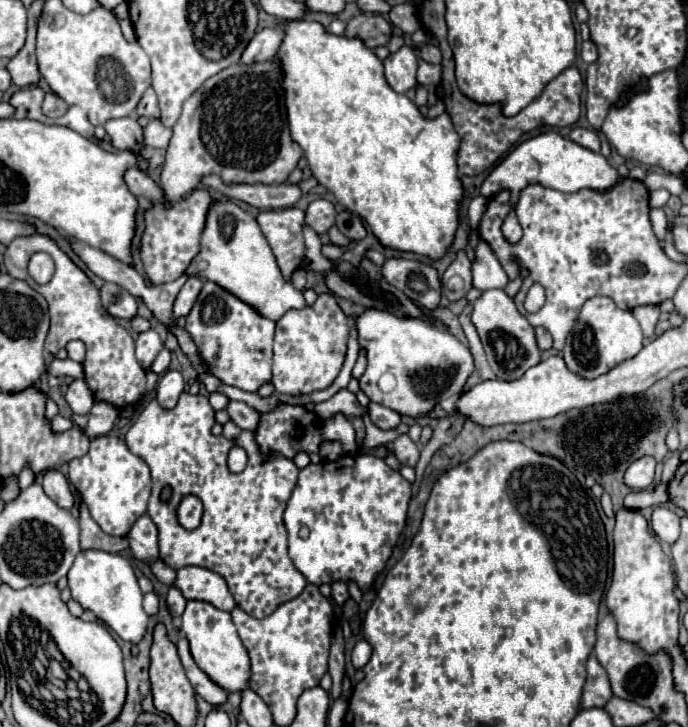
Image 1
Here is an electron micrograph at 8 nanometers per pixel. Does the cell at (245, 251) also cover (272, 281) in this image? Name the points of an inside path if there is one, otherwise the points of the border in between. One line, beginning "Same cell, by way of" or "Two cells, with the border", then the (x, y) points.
Same cell, by way of (254, 268)

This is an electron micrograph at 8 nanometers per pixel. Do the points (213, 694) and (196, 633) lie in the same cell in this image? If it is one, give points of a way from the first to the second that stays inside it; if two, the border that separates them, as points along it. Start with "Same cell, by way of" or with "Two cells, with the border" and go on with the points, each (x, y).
Two cells, with the border (182, 635), (189, 642), (190, 652), (196, 664), (214, 684), (218, 684), (220, 688), (229, 693)

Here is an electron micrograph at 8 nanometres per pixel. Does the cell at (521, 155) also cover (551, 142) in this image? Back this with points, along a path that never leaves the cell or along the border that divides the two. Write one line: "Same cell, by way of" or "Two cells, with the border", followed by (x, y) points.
Same cell, by way of (524, 149)

